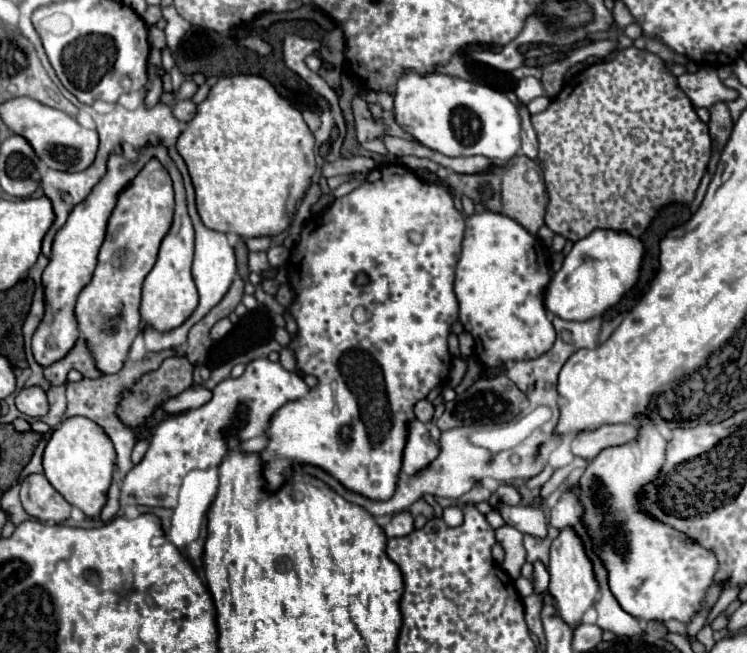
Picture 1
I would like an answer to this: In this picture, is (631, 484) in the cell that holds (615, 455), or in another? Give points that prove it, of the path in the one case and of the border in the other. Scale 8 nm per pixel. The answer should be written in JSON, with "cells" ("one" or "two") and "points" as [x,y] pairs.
{"cells":"one","points":[[628,467]]}

